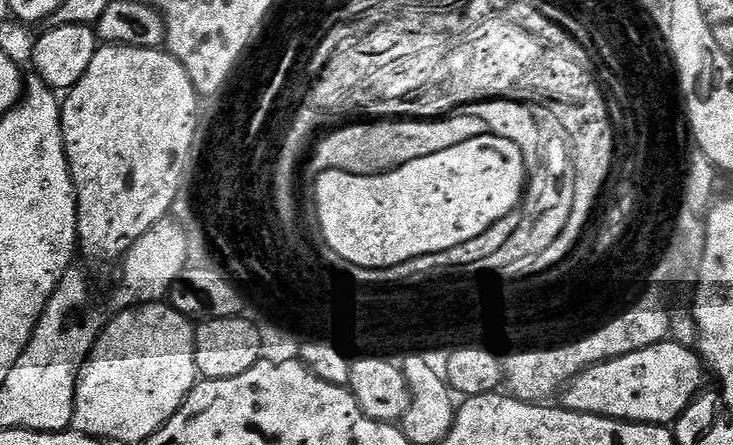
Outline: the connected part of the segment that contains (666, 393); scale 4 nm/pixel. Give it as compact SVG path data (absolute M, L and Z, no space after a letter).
M669 338L660 344L646 346L646 350L634 350L634 354L619 356L613 360L604 360L600 364L582 370L560 389L558 393L559 407L567 412L581 412L605 416L611 420L629 420L631 424L675 425L680 415L692 404L705 387L706 365L693 349L676 343Z

